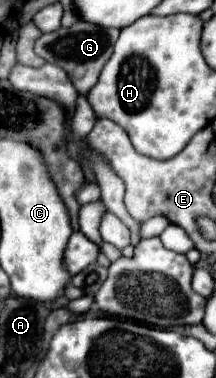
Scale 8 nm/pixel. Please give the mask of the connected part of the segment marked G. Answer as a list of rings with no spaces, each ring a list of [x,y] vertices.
[[[76,22],[70,28],[60,28],[56,32],[50,34],[42,34],[36,40],[36,54],[42,56],[46,62],[60,66],[62,70],[66,70],[68,78],[72,80],[74,88],[78,90],[80,96],[88,96],[90,88],[98,82],[100,70],[104,68],[104,64],[110,60],[114,42],[118,38],[118,28],[100,28],[88,22]]]

